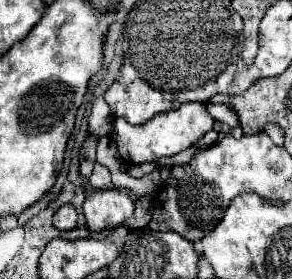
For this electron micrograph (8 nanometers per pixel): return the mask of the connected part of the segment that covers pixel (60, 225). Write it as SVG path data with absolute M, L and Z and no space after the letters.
M63 205L57 209L57 213L53 215L53 225L61 231L69 231L77 225L77 211L73 205Z

